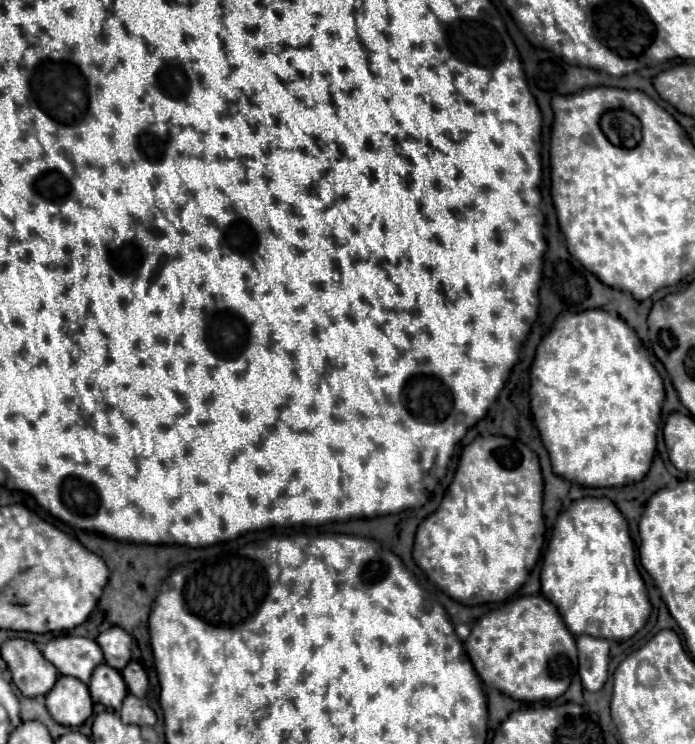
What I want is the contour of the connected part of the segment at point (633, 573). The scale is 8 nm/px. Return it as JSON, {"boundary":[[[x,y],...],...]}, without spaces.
{"boundary":[[[581,498],[563,510],[553,526],[553,534],[547,546],[547,554],[541,570],[541,594],[555,604],[557,612],[565,620],[573,636],[601,636],[605,640],[623,642],[637,634],[651,616],[651,604],[647,598],[645,582],[635,564],[635,548],[629,536],[625,516],[609,498]]]}

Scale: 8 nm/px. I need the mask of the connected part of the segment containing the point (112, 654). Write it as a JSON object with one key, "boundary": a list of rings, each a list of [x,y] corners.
{"boundary":[[[109,628],[105,632],[99,634],[97,644],[101,646],[103,654],[105,654],[105,662],[115,668],[121,670],[125,668],[125,664],[129,664],[131,660],[131,636],[123,630],[123,628]]]}

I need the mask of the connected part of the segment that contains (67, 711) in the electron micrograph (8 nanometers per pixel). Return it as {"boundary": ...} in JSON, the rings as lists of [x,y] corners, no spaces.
{"boundary":[[[61,676],[45,696],[51,718],[61,726],[81,726],[93,714],[89,688],[71,676]]]}

